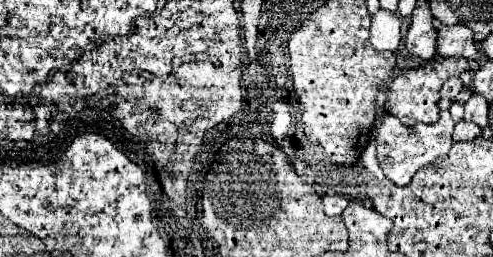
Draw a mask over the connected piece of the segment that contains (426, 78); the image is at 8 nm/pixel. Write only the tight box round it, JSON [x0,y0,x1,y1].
[385,57,469,125]

